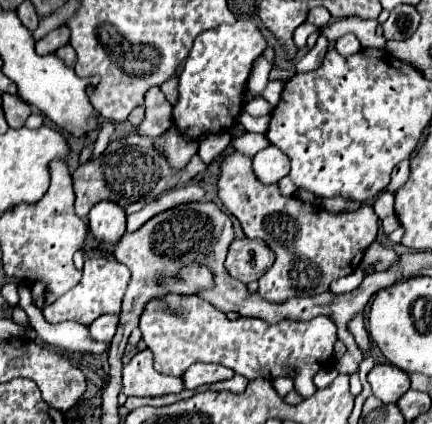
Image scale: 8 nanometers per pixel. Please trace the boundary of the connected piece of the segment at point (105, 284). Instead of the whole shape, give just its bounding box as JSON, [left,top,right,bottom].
[42,248,130,326]

